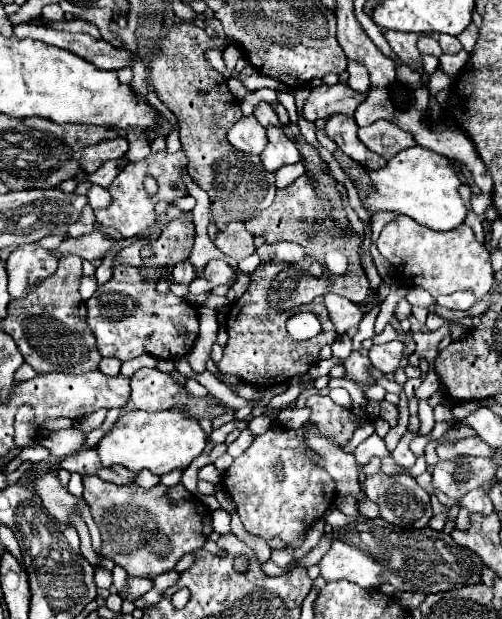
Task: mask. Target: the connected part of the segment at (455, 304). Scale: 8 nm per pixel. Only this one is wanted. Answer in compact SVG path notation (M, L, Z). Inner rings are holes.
M457 291L453 295L447 295L441 299L441 307L451 309L451 311L467 311L473 303L477 303L477 297L473 297L473 293L469 291Z

